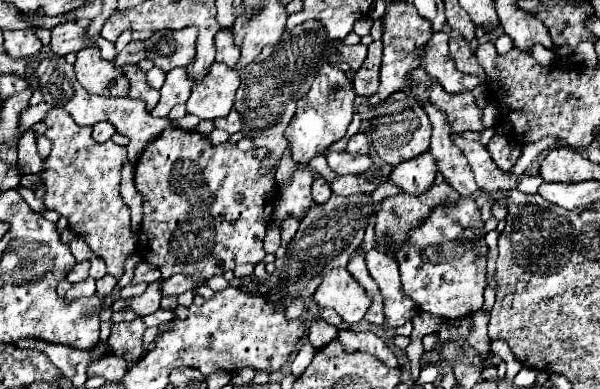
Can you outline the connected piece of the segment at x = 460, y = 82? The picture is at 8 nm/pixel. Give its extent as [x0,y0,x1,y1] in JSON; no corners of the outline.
[421,31,479,93]

